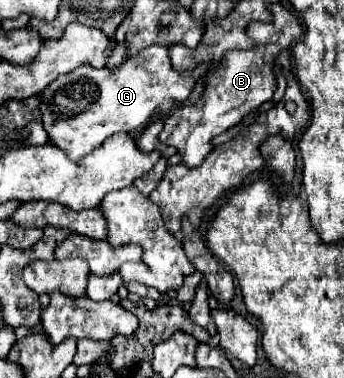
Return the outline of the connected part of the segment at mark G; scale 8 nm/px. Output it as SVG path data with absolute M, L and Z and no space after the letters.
M147 46L137 58L127 58L117 68L79 66L53 80L41 94L43 126L49 140L63 148L71 160L81 160L99 148L115 132L133 132L151 122L157 112L169 112L189 98L197 78L207 72L207 64L177 72L169 60L167 46Z

